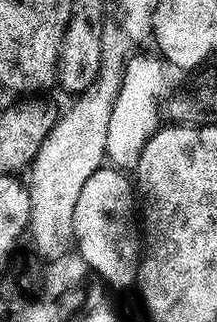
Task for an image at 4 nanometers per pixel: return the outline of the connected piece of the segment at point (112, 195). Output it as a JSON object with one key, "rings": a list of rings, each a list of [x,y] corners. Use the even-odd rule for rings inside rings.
{"rings":[[[103,165],[94,171],[80,197],[76,197],[74,238],[77,254],[103,283],[114,287],[135,286],[140,258],[140,235],[136,230],[136,191],[121,170]],[[78,243],[78,247],[77,247]]]}

